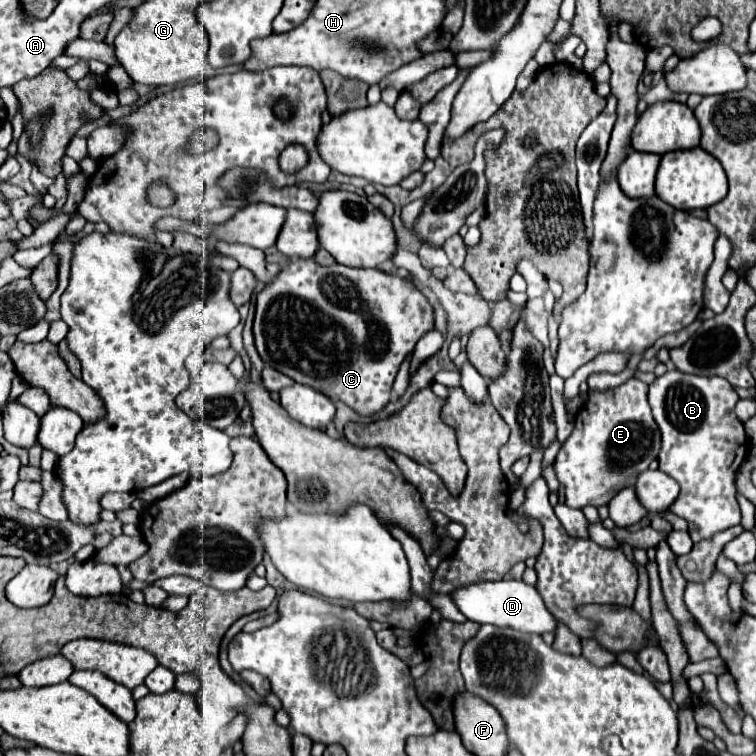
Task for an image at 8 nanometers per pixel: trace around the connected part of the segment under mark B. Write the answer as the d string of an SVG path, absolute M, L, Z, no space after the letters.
M668 371L656 377L648 389L648 403L662 435L660 469L678 481L680 495L670 511L688 521L692 541L740 523L740 507L734 497L734 477L748 453L742 421L734 413L738 395L722 377L700 377Z

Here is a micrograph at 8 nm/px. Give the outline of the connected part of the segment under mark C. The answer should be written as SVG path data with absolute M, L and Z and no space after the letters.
M290 259L256 297L254 339L262 361L296 383L314 387L330 399L340 399L362 415L380 411L388 399L400 363L418 337L434 327L432 307L406 279L380 269L352 269L346 265L320 267L314 259Z

